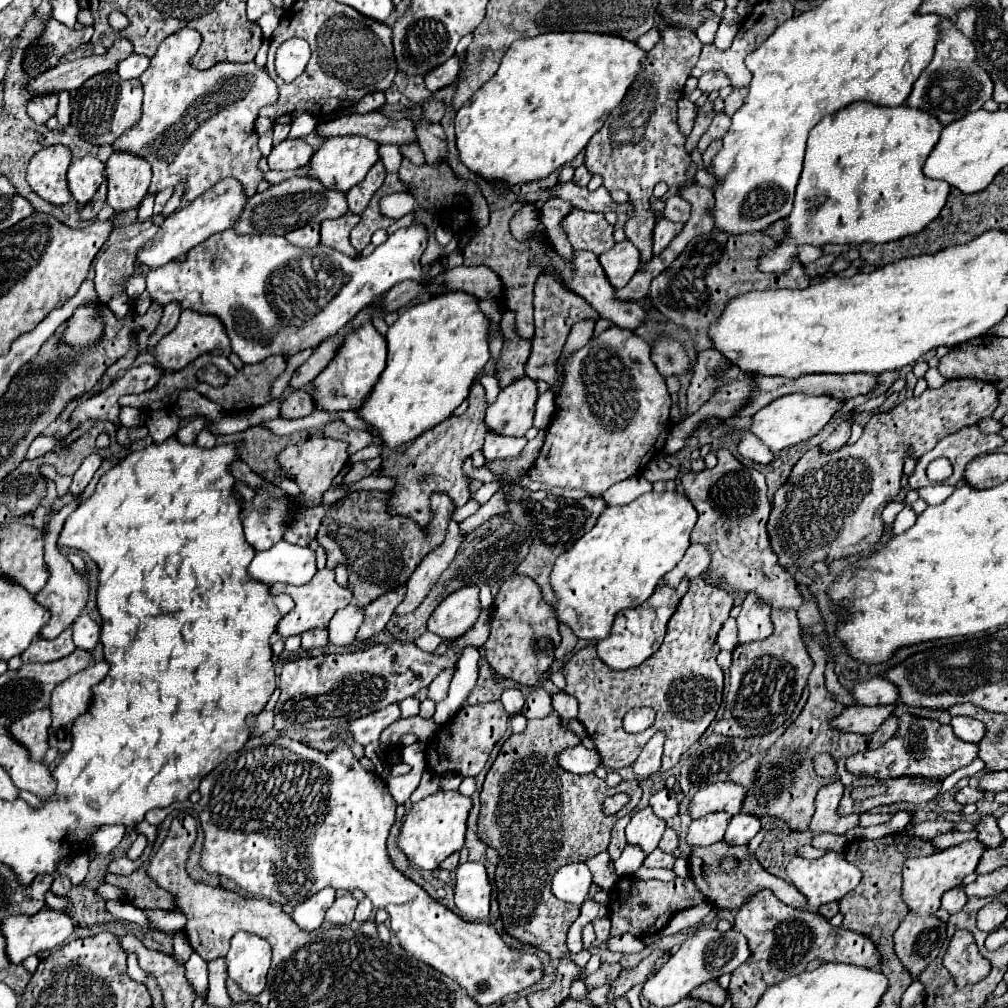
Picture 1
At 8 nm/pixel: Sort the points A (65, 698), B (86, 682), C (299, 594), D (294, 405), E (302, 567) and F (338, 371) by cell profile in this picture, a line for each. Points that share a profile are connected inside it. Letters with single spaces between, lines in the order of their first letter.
A B
C
D
E
F

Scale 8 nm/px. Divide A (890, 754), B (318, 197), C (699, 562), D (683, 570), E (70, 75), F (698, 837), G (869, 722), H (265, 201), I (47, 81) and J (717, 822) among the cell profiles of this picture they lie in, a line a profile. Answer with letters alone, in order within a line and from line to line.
A
B H
C D
E I
F J
G

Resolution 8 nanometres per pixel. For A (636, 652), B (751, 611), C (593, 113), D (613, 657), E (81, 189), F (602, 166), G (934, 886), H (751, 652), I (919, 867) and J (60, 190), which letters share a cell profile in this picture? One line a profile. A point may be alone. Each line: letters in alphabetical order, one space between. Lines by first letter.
A D
B
C
E
F
G I
H
J

